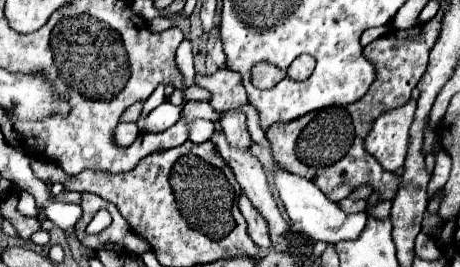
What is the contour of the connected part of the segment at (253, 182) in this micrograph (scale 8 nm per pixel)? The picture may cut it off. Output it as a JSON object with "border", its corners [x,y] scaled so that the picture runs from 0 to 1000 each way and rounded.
{"border":[[[465,487],[465,494],[461,494],[457,532],[470,547],[470,562],[474,562],[474,577],[487,592],[487,607],[504,629],[517,689],[522,689],[526,712],[539,727],[539,742],[548,749],[548,764],[552,764],[552,772],[565,787],[565,801],[578,816],[578,831],[583,831],[583,846],[587,846],[591,921],[596,921],[600,936],[617,936],[617,929],[622,929],[622,899],[613,891],[613,876],[626,869],[630,846],[613,824],[613,809],[609,809],[609,794],[604,794],[604,779],[600,779],[600,757],[596,757],[596,742],[591,742],[591,727],[587,727],[587,704],[583,704],[583,682],[578,682],[578,652],[574,652],[574,629],[570,629],[565,599],[561,599],[543,562],[526,562],[526,554],[517,554],[517,547],[504,547],[504,539],[491,524],[491,502],[478,494],[478,487]]]}

